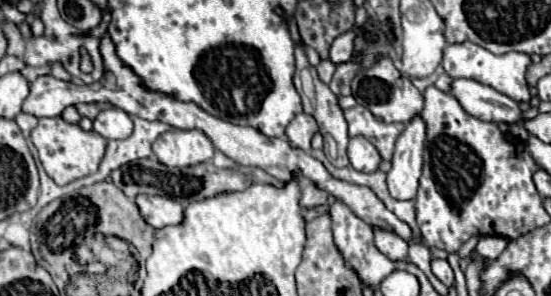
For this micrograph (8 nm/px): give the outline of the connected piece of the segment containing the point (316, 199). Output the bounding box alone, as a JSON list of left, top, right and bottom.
[300,178,330,210]

